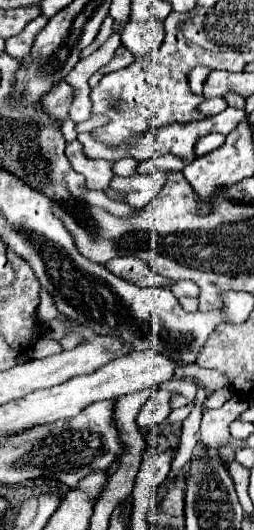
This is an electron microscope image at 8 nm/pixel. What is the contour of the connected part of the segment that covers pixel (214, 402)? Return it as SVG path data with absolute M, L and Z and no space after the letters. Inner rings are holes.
M224 387L215 391L205 402L208 409L220 408L223 404L231 399L233 391L230 387Z

